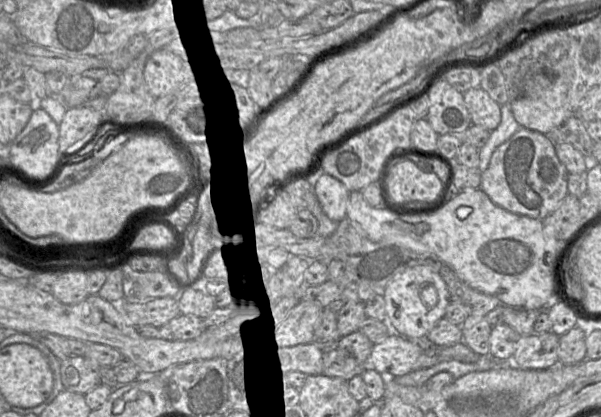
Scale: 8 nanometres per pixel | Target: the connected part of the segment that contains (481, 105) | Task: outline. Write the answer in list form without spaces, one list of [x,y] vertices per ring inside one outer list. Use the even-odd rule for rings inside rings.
[[[481,87],[463,93],[463,98],[472,123],[489,131],[498,127],[501,121],[501,106]]]

